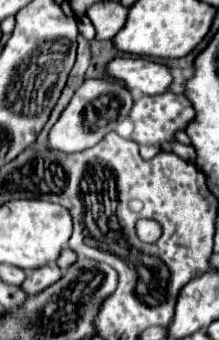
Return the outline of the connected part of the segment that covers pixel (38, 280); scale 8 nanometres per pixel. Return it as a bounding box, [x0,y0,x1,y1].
[22,263,62,295]

